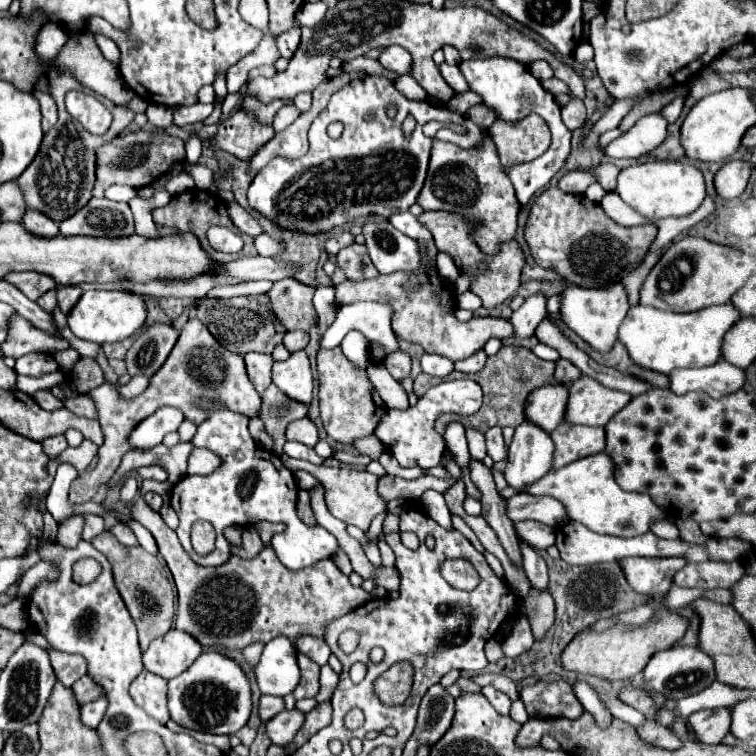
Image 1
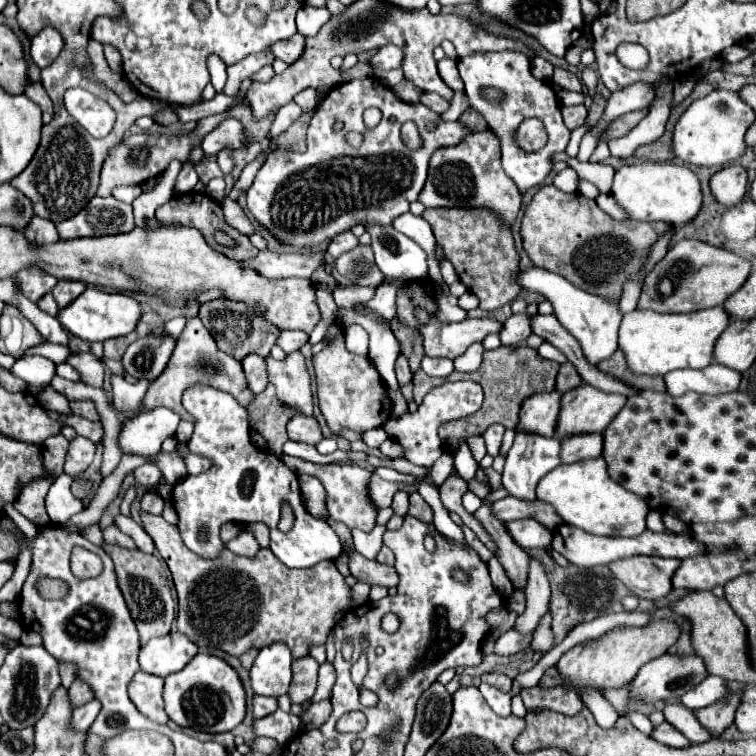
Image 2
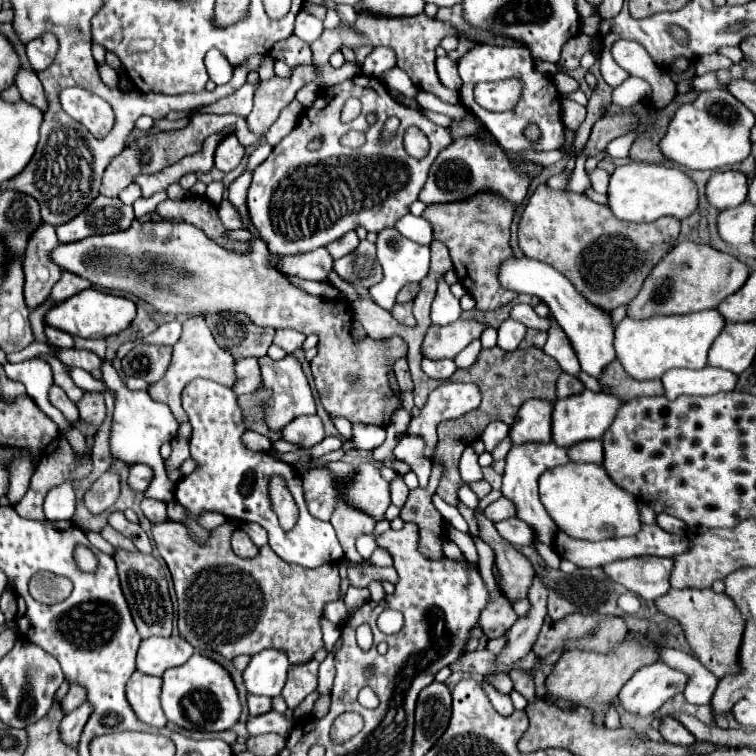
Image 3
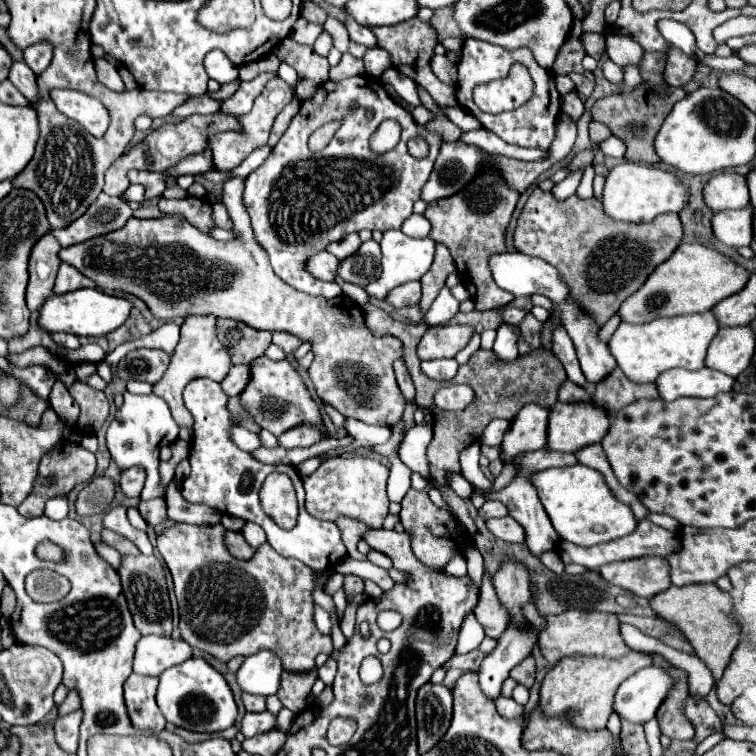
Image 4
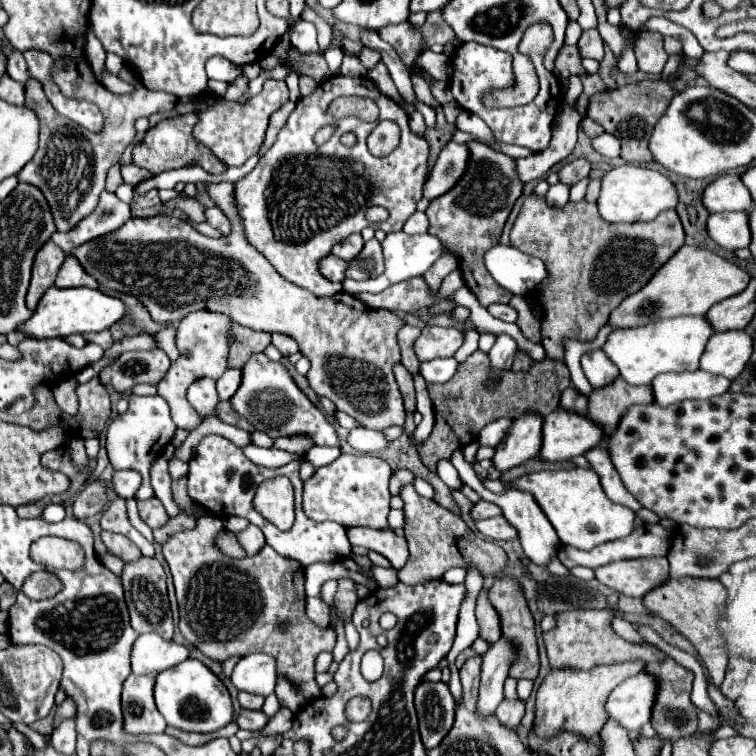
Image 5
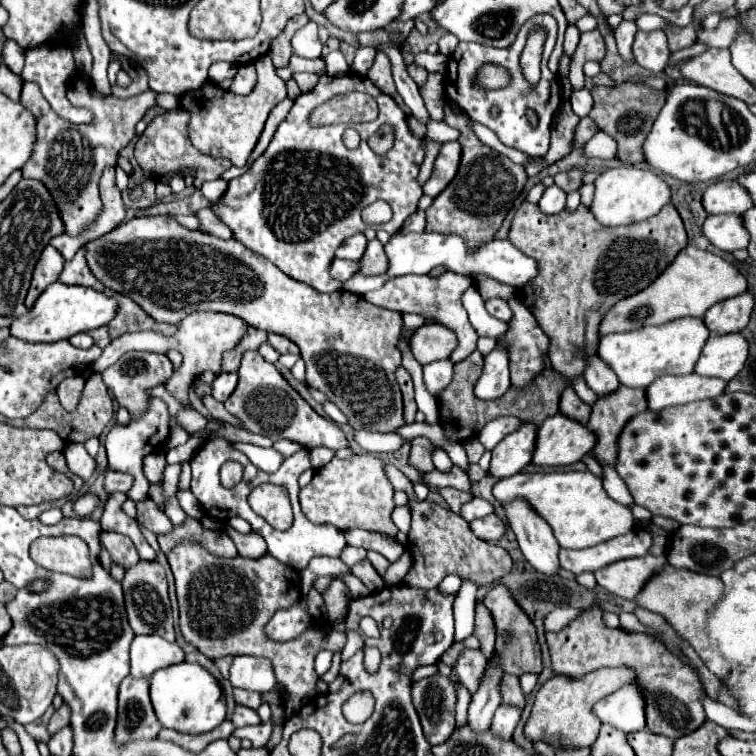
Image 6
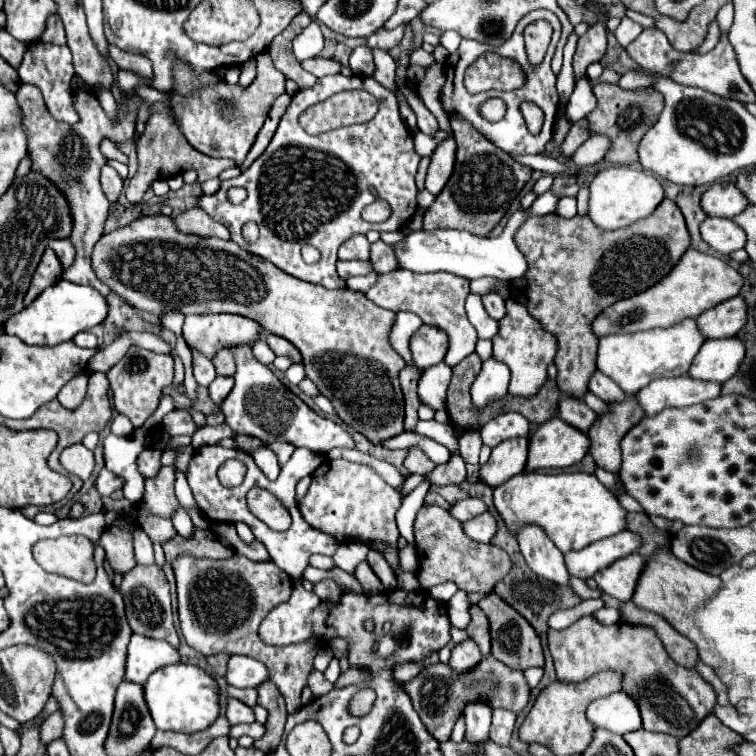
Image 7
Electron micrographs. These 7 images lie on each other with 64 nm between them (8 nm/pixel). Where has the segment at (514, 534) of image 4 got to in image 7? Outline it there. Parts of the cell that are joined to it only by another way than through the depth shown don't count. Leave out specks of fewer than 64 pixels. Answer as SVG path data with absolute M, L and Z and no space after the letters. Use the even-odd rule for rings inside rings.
M484 512L484 514L464 522L462 528L464 528L464 534L468 538L472 538L474 542L490 542L492 536L496 534L496 520L492 514Z

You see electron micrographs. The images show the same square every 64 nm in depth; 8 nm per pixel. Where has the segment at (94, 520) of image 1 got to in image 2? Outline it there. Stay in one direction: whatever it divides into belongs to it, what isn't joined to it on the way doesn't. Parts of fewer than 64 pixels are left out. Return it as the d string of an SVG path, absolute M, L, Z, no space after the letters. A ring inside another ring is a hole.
M94 524L94 526L88 526L88 528L84 528L82 530L82 536L86 538L86 540L90 540L92 544L96 544L96 546L104 546L104 538L102 538L102 530Z

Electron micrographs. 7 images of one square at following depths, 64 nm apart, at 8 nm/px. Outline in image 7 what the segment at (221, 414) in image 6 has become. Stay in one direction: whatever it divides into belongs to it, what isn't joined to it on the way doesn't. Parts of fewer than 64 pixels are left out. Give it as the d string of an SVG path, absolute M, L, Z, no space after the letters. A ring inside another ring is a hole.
M198 386L198 388L196 388L196 400L192 400L192 410L200 410L200 412L204 412L204 414L210 414L210 412L216 412L218 408L220 408L218 404L212 404L212 402L208 400L206 388Z

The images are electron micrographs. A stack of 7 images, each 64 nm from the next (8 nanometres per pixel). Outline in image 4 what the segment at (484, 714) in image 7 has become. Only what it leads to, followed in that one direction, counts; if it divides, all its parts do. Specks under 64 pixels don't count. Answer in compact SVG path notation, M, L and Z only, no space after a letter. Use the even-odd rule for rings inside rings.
M506 628L506 632L498 638L496 648L482 660L480 664L480 688L488 700L496 700L502 692L502 684L508 678L510 670L532 652L538 630L532 632L516 632L516 628Z

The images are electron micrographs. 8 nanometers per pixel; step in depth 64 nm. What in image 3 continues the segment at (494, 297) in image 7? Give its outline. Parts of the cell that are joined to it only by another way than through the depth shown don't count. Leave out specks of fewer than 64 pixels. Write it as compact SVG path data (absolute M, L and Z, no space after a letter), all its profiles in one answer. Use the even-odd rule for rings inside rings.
M516 304L516 306L512 306L510 318L522 322L522 324L528 326L528 328L536 328L536 330L548 330L548 328L550 328L548 318L540 318L540 316L534 312L534 308L528 306L528 304Z

